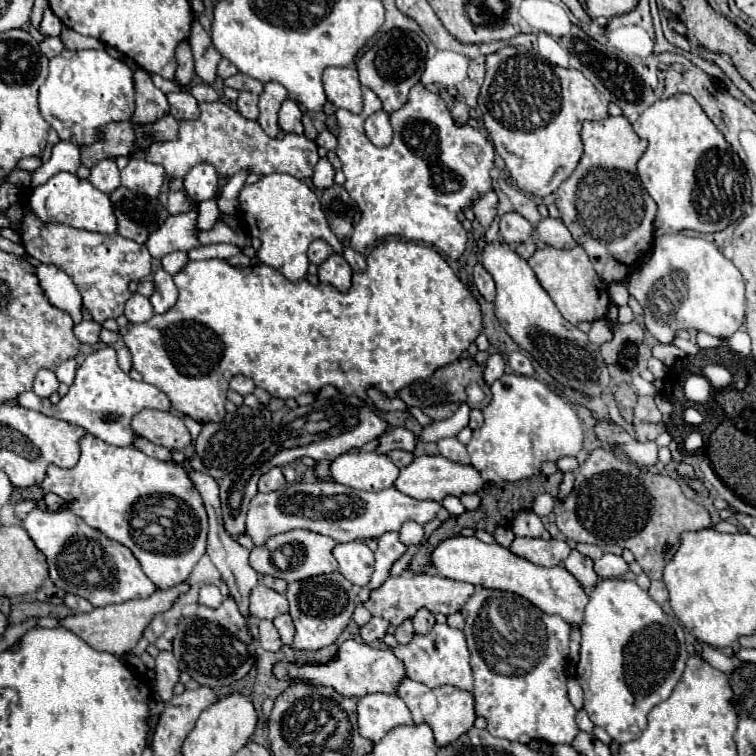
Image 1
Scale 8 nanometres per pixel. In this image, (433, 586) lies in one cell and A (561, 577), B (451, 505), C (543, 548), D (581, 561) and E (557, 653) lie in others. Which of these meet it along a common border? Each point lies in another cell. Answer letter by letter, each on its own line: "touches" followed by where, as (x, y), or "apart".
A: touches (456, 579)
B: apart
C: apart
D: apart
E: touches (468, 599)

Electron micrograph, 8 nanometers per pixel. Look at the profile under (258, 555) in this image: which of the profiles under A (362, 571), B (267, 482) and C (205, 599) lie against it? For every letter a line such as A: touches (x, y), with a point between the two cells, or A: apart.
A: touches (334, 557)
B: apart
C: apart

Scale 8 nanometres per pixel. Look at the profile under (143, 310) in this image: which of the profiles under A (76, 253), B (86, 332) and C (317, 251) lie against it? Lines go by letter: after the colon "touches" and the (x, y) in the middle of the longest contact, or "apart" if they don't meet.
A: touches (126, 303)
B: apart
C: apart

